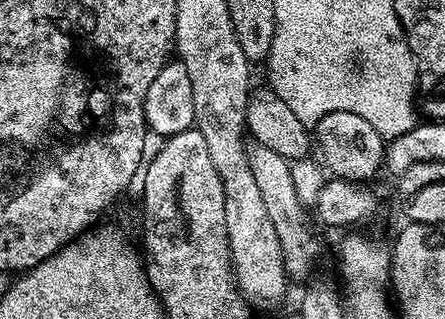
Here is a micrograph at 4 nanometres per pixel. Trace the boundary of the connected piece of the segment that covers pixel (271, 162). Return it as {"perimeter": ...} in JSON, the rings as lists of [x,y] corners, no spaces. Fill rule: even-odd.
{"perimeter":[[[254,144],[248,150],[251,175],[255,177],[255,187],[259,190],[259,199],[263,199],[263,208],[267,219],[275,229],[278,242],[281,244],[282,257],[285,260],[285,272],[290,278],[301,281],[317,265],[321,257],[321,241],[309,230],[302,208],[295,199],[295,187],[291,184],[289,174],[290,162],[279,155]]]}

